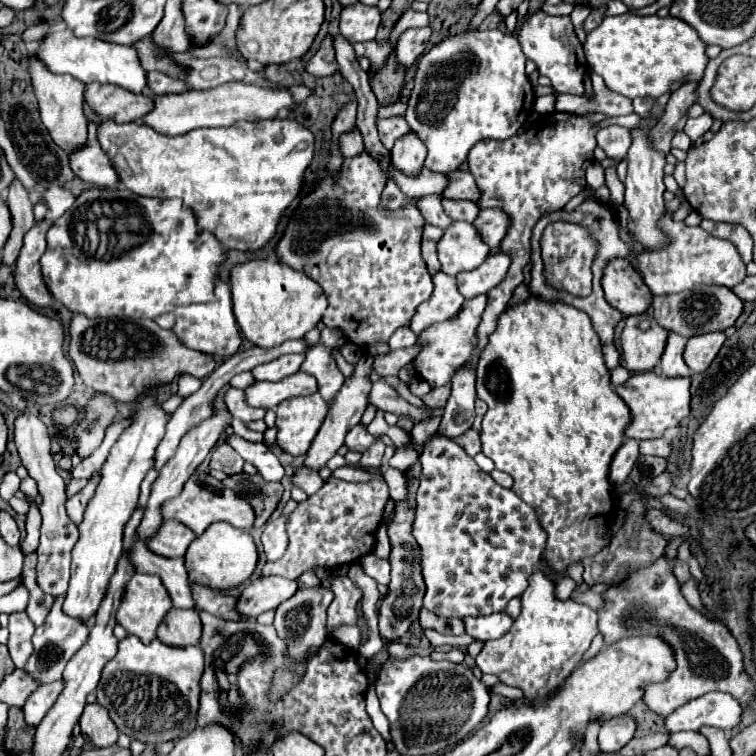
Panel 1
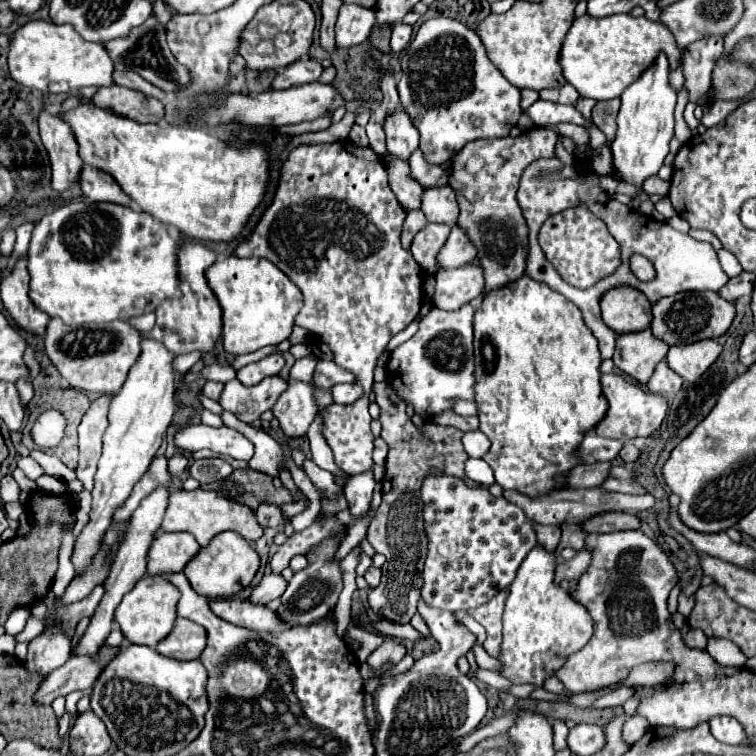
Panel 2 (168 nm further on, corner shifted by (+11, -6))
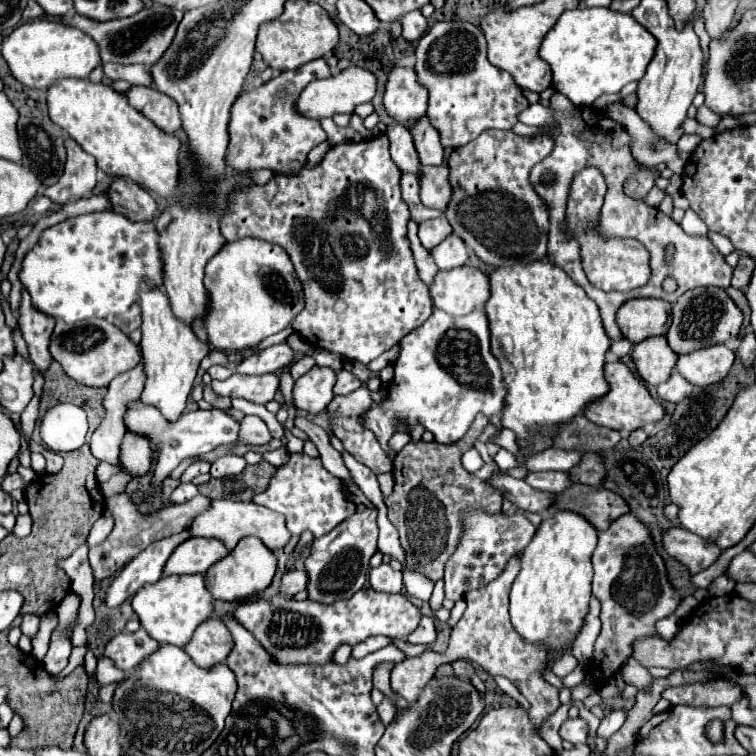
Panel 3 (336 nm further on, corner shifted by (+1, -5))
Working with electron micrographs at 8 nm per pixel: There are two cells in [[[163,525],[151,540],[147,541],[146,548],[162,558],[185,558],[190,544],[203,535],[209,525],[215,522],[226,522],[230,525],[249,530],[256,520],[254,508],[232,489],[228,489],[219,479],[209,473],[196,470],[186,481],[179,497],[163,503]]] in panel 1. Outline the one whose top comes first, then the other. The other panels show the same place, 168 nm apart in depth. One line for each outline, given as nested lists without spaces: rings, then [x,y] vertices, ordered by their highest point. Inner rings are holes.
[[[196,470],[186,481],[179,497],[163,503],[163,520],[176,520],[194,530],[197,536],[203,535],[209,525],[215,522],[226,522],[230,525],[249,530],[256,520],[254,508],[232,489],[228,489],[219,479],[209,473]]]
[[[163,520],[159,532],[147,541],[146,548],[162,558],[185,558],[188,547],[196,539],[192,528],[176,520]]]

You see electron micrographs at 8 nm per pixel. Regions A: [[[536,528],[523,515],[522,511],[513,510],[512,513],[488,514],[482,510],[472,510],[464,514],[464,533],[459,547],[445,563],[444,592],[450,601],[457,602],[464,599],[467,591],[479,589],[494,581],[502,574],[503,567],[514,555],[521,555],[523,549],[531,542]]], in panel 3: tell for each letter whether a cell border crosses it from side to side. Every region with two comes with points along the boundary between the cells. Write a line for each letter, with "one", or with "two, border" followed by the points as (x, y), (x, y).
A: one

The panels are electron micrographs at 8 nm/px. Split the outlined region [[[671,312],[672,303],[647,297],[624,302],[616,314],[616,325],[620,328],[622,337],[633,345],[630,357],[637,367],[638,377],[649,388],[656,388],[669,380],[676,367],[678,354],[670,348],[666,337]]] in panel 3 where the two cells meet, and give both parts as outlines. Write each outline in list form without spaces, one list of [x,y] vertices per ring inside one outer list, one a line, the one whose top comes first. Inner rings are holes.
[[[635,298],[624,302],[616,314],[616,325],[622,337],[633,346],[651,338],[666,335],[672,303],[655,298]]]
[[[666,335],[652,336],[632,347],[630,357],[637,367],[638,377],[656,388],[669,380],[676,367],[678,354],[670,348]]]

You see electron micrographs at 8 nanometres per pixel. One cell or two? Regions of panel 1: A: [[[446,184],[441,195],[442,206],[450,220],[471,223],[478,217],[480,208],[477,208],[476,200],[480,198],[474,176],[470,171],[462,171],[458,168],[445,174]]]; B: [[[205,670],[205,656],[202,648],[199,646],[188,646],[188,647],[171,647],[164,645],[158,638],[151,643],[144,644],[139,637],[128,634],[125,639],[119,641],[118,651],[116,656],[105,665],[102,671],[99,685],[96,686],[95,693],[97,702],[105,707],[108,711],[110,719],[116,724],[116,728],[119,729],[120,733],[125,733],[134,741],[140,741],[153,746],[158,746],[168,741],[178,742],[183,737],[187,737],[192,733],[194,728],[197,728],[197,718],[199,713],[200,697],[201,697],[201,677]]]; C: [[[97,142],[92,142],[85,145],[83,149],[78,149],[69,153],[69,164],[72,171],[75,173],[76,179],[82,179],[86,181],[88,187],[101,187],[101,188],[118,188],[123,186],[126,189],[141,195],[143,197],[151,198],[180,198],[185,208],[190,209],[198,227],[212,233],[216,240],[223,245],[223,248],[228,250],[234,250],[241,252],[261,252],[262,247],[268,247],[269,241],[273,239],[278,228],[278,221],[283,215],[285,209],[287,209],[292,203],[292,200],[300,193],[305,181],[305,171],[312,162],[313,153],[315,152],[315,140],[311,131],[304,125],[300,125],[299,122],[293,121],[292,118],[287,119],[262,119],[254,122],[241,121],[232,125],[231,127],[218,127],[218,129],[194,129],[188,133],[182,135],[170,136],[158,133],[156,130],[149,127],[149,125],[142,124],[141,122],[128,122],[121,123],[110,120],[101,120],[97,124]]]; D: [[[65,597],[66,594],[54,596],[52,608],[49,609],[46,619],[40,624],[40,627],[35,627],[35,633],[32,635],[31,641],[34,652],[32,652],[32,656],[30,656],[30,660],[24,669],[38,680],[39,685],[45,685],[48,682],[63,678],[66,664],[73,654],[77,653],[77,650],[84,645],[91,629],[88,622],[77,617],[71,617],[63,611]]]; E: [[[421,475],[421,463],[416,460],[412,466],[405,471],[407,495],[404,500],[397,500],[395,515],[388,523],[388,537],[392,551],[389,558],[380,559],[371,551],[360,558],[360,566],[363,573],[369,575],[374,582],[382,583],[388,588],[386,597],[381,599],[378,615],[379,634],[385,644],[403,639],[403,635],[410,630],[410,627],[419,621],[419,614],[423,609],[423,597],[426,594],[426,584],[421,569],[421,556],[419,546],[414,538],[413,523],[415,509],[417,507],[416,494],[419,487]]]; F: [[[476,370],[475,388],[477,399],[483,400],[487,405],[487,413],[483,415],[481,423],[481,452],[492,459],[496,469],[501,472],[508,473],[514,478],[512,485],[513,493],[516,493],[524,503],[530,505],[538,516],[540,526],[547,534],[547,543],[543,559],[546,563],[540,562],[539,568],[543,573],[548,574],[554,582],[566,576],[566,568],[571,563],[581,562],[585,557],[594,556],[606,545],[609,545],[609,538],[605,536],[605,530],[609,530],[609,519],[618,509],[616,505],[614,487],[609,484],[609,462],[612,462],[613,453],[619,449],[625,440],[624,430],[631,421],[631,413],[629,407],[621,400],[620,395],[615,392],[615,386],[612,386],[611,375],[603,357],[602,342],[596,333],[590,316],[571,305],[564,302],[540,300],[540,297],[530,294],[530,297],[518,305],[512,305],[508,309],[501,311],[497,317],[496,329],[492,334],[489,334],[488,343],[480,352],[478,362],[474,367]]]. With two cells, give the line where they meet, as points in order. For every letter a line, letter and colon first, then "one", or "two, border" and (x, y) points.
A: two, border (443, 198), (466, 198), (474, 202)
B: one
C: two, border (97, 141), (99, 147), (111, 162), (121, 185)
D: one
E: two, border (389, 558), (390, 579), (388, 585)
F: one

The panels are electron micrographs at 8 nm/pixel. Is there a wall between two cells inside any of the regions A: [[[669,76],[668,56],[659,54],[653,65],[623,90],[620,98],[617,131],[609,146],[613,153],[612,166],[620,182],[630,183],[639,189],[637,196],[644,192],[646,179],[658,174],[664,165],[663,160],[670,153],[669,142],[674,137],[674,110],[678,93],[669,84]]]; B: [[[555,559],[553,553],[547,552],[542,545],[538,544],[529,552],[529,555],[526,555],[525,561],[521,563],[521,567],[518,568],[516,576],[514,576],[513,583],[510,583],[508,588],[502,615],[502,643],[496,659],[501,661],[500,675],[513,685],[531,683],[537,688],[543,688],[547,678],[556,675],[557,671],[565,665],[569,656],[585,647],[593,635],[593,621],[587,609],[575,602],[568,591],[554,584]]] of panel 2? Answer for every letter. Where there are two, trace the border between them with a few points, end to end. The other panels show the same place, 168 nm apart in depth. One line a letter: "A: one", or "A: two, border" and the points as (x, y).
A: one
B: one

